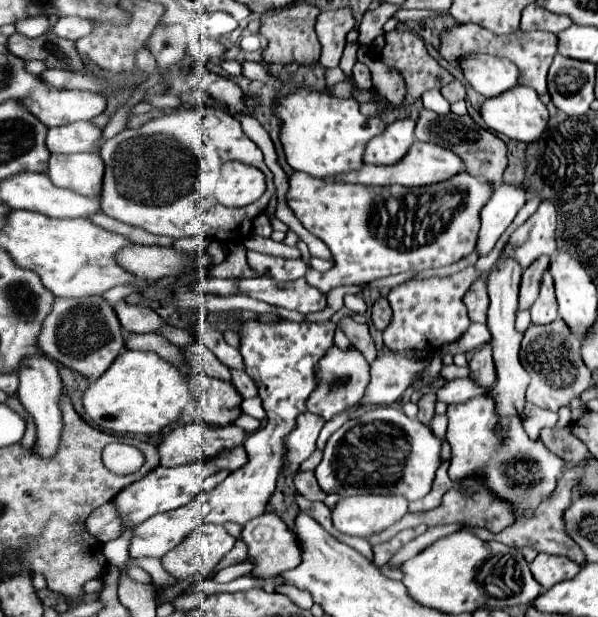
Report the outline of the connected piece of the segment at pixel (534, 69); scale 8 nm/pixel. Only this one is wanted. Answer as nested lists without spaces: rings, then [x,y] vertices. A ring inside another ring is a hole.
[[[465,23],[465,25],[457,25],[451,31],[441,35],[441,55],[447,61],[457,61],[461,55],[467,53],[487,53],[487,55],[499,55],[509,59],[511,63],[517,65],[517,69],[521,71],[521,83],[529,85],[537,91],[539,99],[547,105],[551,101],[551,95],[547,91],[547,69],[551,65],[553,55],[557,53],[557,35],[551,35],[547,31],[515,31],[511,35],[495,35],[487,29],[483,29],[481,25],[473,25],[473,23]]]

